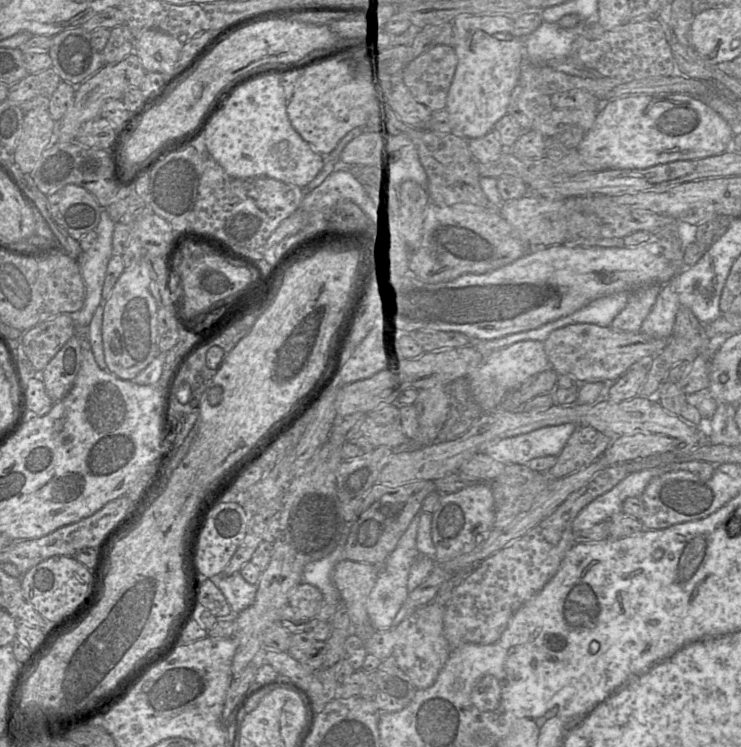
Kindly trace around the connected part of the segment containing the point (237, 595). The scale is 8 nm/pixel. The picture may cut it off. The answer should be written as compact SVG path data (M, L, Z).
M239 572L229 576L218 574L211 579L221 590L232 611L238 613L253 604L257 586L248 583Z

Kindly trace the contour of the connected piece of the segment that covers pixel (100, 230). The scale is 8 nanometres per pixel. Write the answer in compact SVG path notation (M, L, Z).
M105 209L102 210L99 224L96 228L96 243L88 250L83 251L76 259L81 276L85 284L85 299L82 308L76 314L68 314L73 316L74 322L79 327L88 327L97 307L102 303L102 287L104 283L105 273L108 262L113 255L112 236L115 223Z

